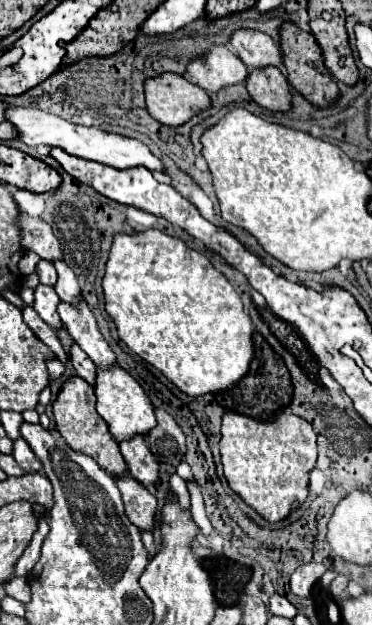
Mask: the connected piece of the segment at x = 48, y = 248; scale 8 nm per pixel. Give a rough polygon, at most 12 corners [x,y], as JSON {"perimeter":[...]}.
{"perimeter":[[20,213],[20,245],[48,261],[62,257],[46,221]]}

